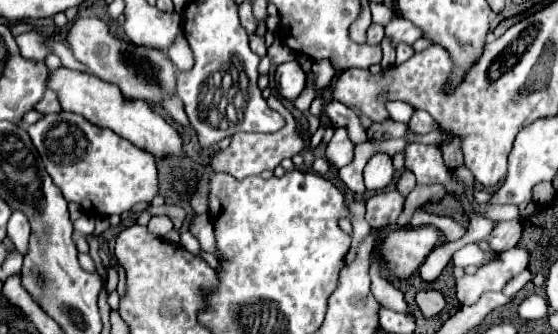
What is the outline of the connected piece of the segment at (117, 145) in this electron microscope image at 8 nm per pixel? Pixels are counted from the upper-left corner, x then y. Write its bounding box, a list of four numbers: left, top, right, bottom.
[29,112,157,216]

